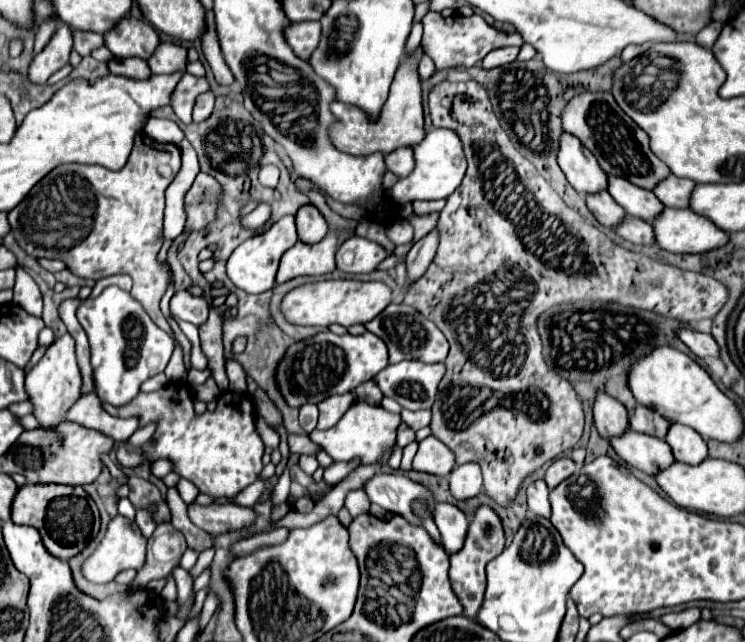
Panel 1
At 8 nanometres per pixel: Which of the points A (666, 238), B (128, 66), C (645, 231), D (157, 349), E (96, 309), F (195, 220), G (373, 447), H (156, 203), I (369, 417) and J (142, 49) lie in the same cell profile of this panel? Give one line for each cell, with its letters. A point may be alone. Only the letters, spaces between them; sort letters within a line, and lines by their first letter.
A
B
C
D E
F
G I
H
J

